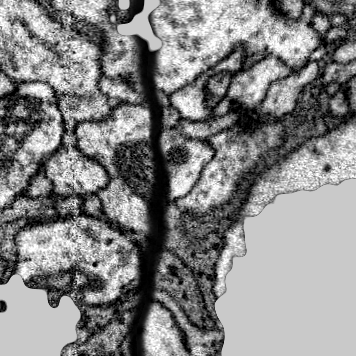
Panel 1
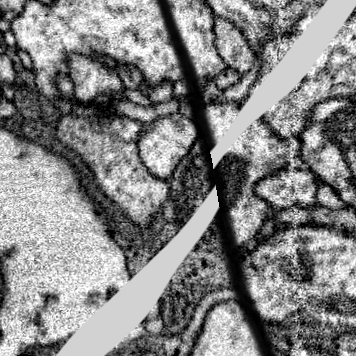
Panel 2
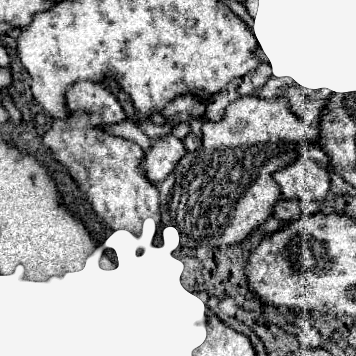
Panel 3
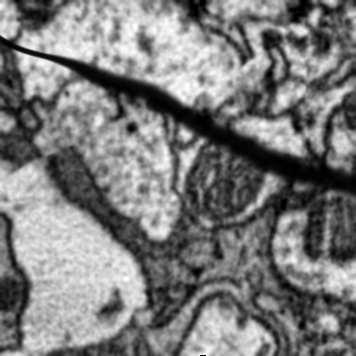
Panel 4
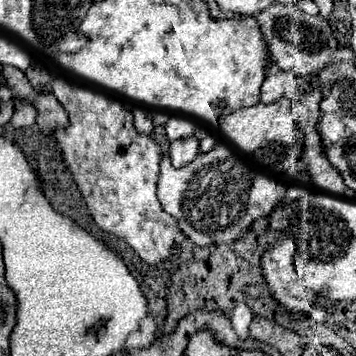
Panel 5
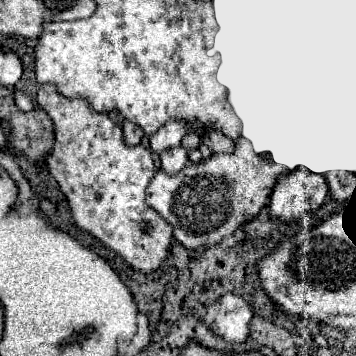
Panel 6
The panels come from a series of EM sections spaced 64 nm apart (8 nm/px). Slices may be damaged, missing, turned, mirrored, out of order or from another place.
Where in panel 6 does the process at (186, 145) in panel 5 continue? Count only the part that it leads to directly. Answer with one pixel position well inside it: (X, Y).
(174, 161)

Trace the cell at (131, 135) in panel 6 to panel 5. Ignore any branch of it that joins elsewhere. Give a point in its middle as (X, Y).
(142, 121)

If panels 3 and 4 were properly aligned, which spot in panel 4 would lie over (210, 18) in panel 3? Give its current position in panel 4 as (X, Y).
(190, 40)

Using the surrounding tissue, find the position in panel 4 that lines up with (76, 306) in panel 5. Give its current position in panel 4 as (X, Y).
(82, 294)

